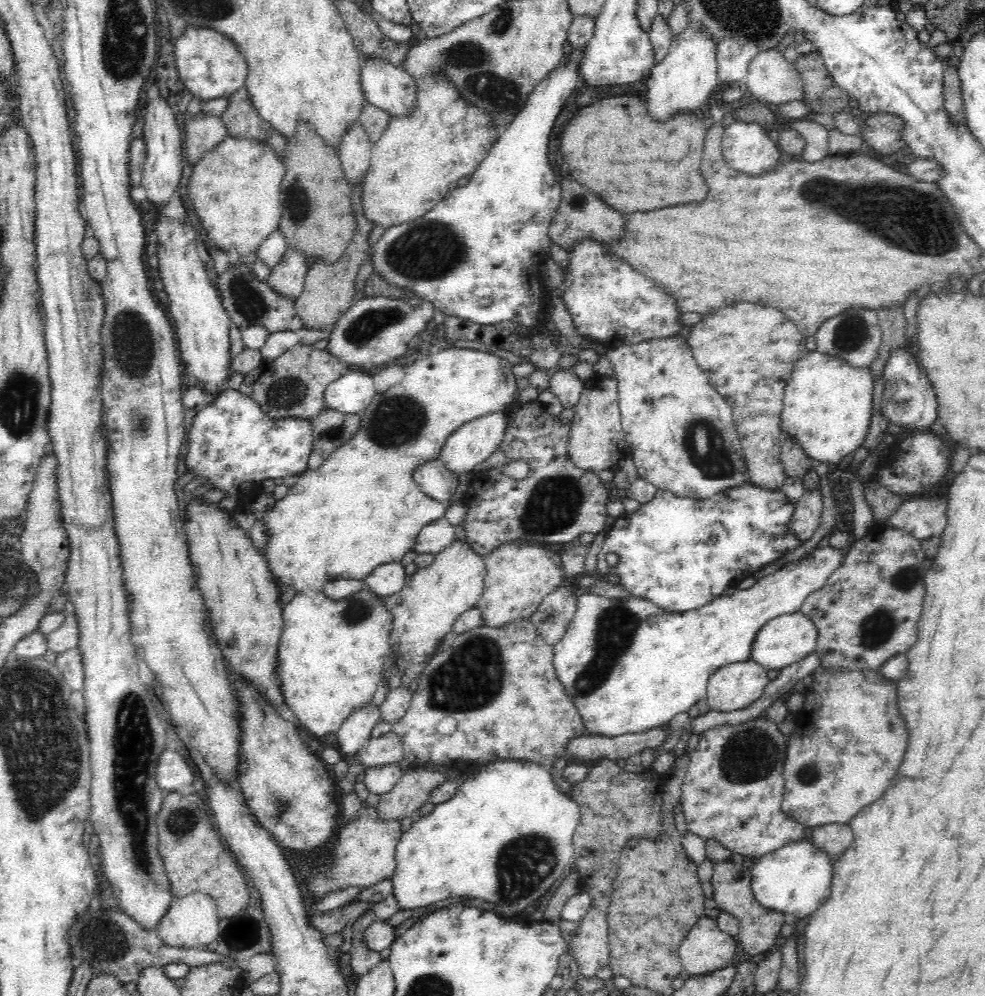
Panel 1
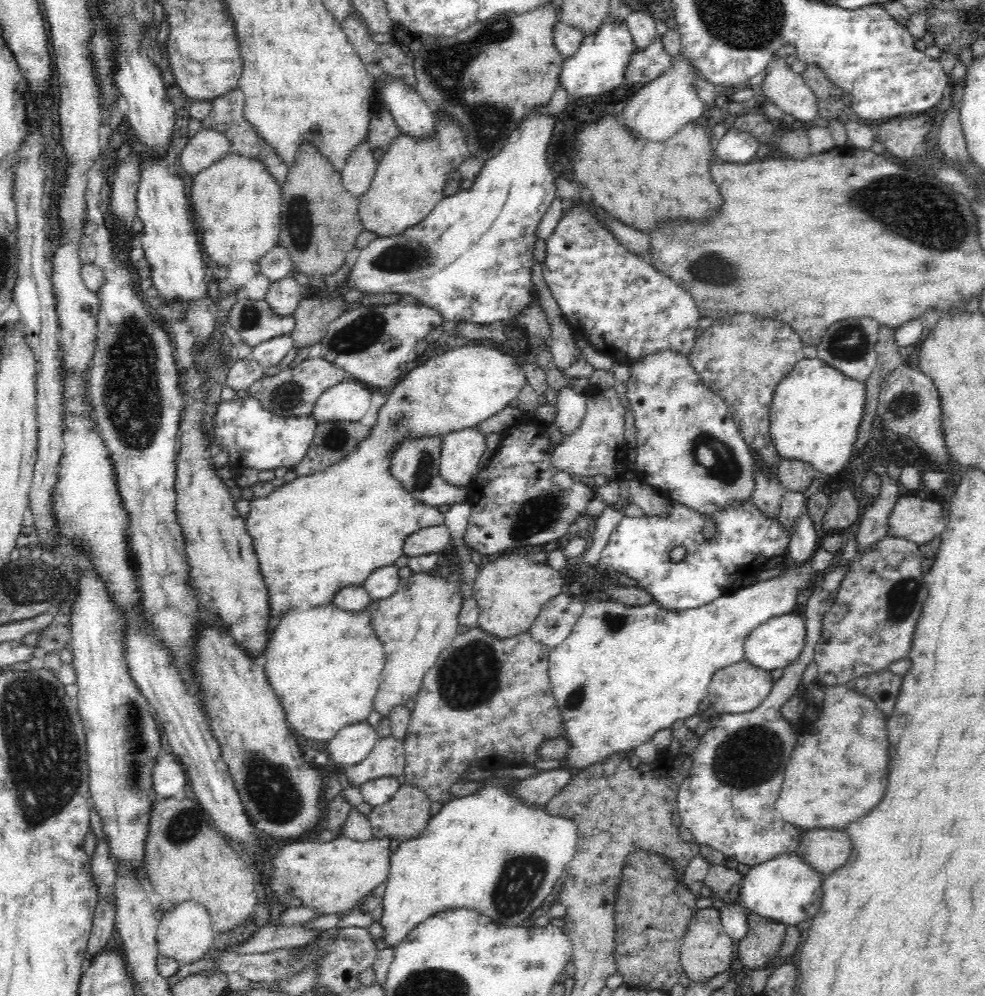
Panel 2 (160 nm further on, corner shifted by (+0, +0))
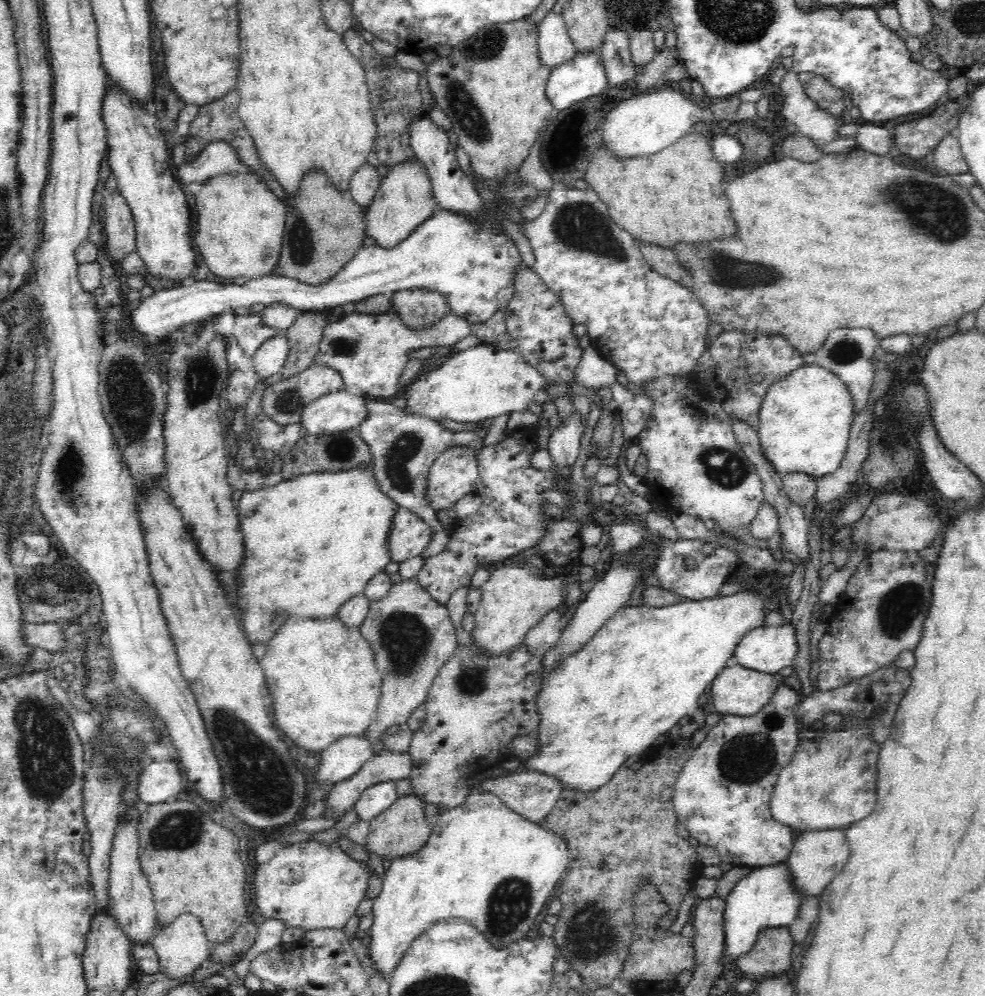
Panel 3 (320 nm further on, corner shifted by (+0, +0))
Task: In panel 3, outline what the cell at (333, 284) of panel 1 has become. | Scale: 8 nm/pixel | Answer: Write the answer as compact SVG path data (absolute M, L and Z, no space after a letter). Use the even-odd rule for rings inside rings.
M301 311L294 319L294 322L283 332L289 342L289 356L280 372L283 378L290 378L300 371L306 370L319 355L320 342L324 329L328 325L328 313L332 311Z

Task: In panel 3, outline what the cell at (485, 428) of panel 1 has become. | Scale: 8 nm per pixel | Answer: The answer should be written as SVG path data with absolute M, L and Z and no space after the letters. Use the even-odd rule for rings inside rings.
M466 445L449 446L434 461L428 474L434 512L452 509L456 501L472 493L478 476L476 451Z

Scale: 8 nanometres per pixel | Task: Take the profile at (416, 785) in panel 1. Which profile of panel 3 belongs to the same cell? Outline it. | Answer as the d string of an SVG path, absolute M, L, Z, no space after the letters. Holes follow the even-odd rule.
M415 793L397 797L386 810L374 815L369 822L370 828L365 848L368 853L380 856L381 859L393 861L400 856L414 854L431 836L430 824L424 812L424 801Z

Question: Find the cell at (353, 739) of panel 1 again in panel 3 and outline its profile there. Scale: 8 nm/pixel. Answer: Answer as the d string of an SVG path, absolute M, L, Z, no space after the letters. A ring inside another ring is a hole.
M366 734L341 736L316 756L319 759L315 780L318 784L336 784L356 774L374 754L372 741Z

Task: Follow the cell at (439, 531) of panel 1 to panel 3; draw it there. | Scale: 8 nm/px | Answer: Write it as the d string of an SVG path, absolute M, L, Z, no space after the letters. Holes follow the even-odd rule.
M398 506L394 516L394 526L388 538L390 558L394 562L404 562L408 558L420 556L434 538L434 529L419 516Z

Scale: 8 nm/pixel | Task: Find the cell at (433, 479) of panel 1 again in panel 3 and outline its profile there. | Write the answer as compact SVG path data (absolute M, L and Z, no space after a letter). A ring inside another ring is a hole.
M370 399L366 401L366 408L367 418L359 425L358 430L372 453L374 477L378 479L379 486L389 498L408 512L419 516L434 529L434 538L422 552L422 558L440 554L446 548L450 537L448 531L442 528L442 523L438 521L432 507L428 481L430 468L449 446L466 445L478 451L484 447L482 438L474 432L450 432L439 422L403 412L403 408L394 400Z

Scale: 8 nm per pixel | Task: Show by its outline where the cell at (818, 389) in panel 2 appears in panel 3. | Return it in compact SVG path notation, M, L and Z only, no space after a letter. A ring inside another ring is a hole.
M815 364L804 365L770 386L756 431L764 455L780 474L800 471L819 479L838 470L856 414L850 389L836 374Z

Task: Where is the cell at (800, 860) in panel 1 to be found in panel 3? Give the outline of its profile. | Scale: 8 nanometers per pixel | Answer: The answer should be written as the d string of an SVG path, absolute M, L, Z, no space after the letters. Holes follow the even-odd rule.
M789 864L755 866L744 878L736 883L736 887L725 898L724 950L726 956L735 963L754 944L761 928L788 927L796 918L800 908L805 904L805 896L794 883Z

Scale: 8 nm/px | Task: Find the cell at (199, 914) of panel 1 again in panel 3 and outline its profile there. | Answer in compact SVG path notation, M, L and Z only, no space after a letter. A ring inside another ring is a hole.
M192 913L179 914L172 922L160 928L153 938L152 945L160 960L161 972L174 978L194 974L210 956L211 944L206 937L202 919Z

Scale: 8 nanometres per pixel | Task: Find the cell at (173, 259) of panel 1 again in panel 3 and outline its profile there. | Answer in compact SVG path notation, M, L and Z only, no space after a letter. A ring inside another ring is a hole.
M106 78L106 98L102 106L102 117L106 125L106 144L108 145L108 162L111 172L116 176L117 188L132 209L135 233L137 236L137 253L144 260L146 270L159 280L172 280L175 284L189 284L193 281L192 272L196 267L196 252L190 235L192 213L188 208L186 196L180 184L174 178L170 148L164 141L163 130L159 129L156 113L133 106L115 86Z

